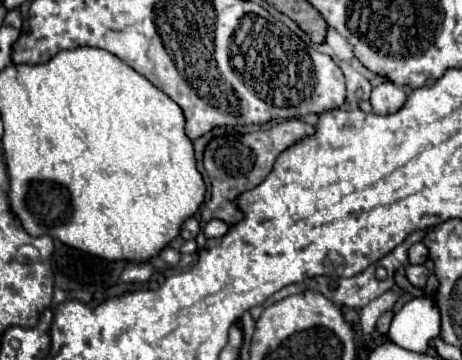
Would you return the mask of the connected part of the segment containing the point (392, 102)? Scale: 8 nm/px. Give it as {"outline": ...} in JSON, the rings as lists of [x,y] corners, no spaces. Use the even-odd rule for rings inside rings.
{"outline":[[[383,82],[371,92],[371,106],[375,114],[393,114],[405,104],[405,100],[407,94],[393,82]]]}

